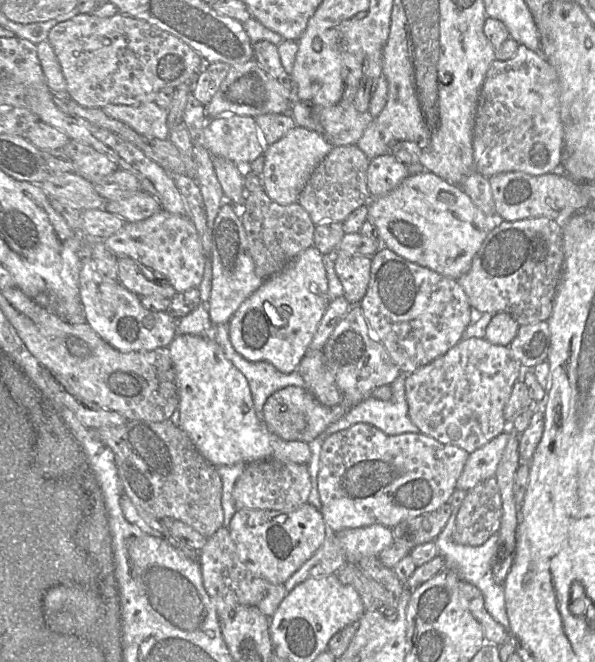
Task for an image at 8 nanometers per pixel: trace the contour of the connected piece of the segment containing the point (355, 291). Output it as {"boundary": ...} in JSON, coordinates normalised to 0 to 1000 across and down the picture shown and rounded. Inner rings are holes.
{"boundary":[[[565,381],[561,394],[563,411],[578,437],[578,449],[590,461],[605,459],[622,424],[624,390]]]}

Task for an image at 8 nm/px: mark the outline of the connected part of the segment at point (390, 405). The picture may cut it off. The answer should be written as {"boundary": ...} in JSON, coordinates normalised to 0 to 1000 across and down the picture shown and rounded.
{"boundary":[[[672,563],[664,574],[655,580],[657,601],[650,606],[634,603],[627,598],[620,598],[598,613],[587,616],[565,637],[555,640],[548,650],[529,662],[524,668],[518,669],[523,683],[523,690],[518,698],[516,708],[519,711],[519,721],[523,728],[523,740],[518,749],[518,760],[524,763],[531,770],[538,772],[539,758],[533,736],[533,718],[538,701],[538,683],[541,677],[543,665],[555,656],[580,650],[598,639],[617,639],[634,648],[640,650],[649,657],[671,657],[677,654],[703,654],[706,653],[701,644],[697,644],[686,628],[686,613],[681,603],[681,574],[682,566]]]}

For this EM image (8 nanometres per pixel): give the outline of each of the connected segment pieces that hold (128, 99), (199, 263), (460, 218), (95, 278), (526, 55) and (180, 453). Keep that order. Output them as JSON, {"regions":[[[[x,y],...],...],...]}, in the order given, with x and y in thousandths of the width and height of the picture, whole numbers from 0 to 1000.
{"regions":[[[[153,20],[146,21],[131,21],[124,27],[108,32],[104,35],[91,39],[81,53],[79,62],[86,66],[91,74],[92,83],[103,100],[106,113],[109,116],[113,133],[111,144],[128,156],[136,160],[148,163],[173,163],[180,159],[237,159],[247,154],[261,153],[264,140],[277,131],[296,133],[303,127],[328,119],[336,106],[343,98],[341,89],[336,83],[323,74],[316,66],[297,57],[296,54],[277,48],[266,41],[250,36],[249,33],[235,29],[224,27],[220,24],[207,23],[195,20],[188,26],[168,27],[155,23]]],[[[269,316],[252,328],[210,335],[207,341],[175,364],[175,370],[195,388],[217,388],[227,394],[239,414],[269,429],[286,429],[296,443],[331,435],[343,412],[345,385],[336,355],[313,325]]],[[[723,258],[689,263],[650,295],[624,299],[617,313],[617,332],[635,346],[635,361],[642,370],[689,396],[765,423],[788,408],[797,385],[824,349],[818,325],[793,305],[775,282],[756,278]]],[[[148,372],[136,375],[133,446],[143,483],[178,518],[202,532],[254,530],[281,524],[297,506],[296,480],[281,470],[254,470],[240,464],[234,447],[212,437],[202,426],[173,421],[146,387]]],[[[872,68],[859,89],[827,94],[805,144],[793,216],[798,258],[820,269],[859,258],[904,266],[945,252],[938,121],[908,79]]],[[[222,634],[207,642],[171,644],[160,654],[188,680],[205,743],[230,769],[264,785],[301,785],[346,814],[373,795],[373,728],[365,707],[343,693],[287,634]]]]}

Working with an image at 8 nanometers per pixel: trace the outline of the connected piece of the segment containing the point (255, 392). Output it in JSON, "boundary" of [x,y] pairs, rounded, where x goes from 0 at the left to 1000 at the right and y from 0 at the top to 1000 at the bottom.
{"boundary":[[[383,488],[363,489],[360,514],[371,524],[378,539],[413,571],[432,630],[440,634],[442,613],[449,601],[462,591],[484,583],[513,586],[513,577],[499,559],[472,563],[455,550],[410,542],[392,526]]]}

